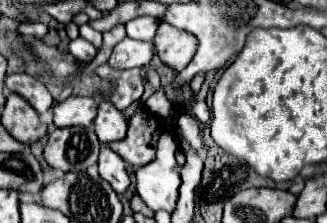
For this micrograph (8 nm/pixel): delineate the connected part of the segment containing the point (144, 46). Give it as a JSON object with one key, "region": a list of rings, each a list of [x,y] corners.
{"region":[[[125,37],[113,47],[109,65],[113,69],[131,69],[131,67],[147,67],[151,57],[155,55],[155,47],[151,41],[135,41]]]}

